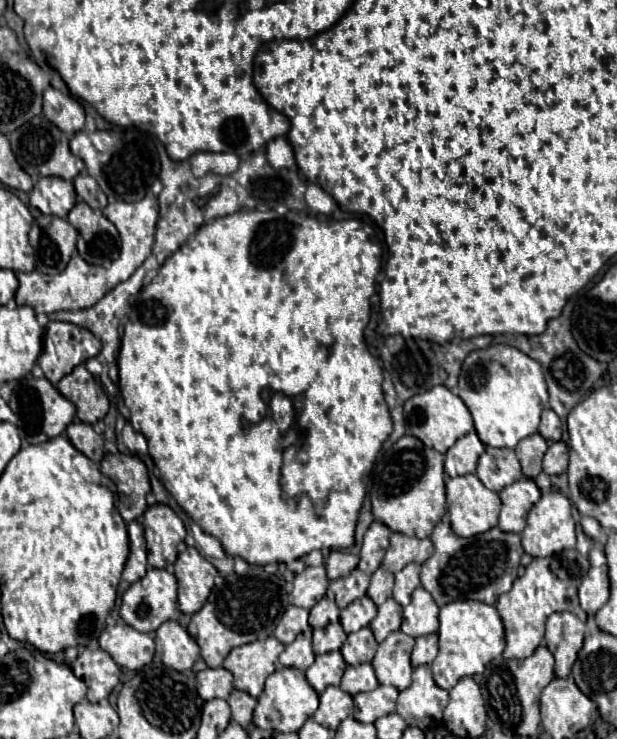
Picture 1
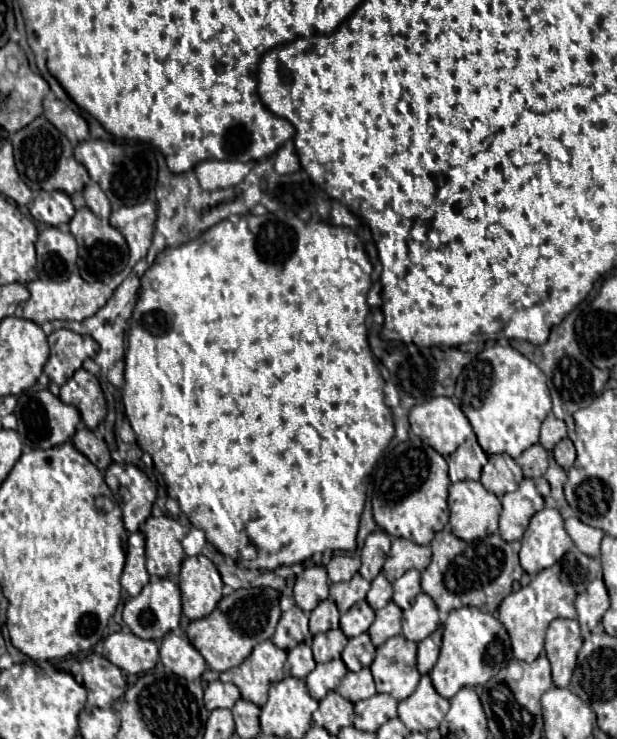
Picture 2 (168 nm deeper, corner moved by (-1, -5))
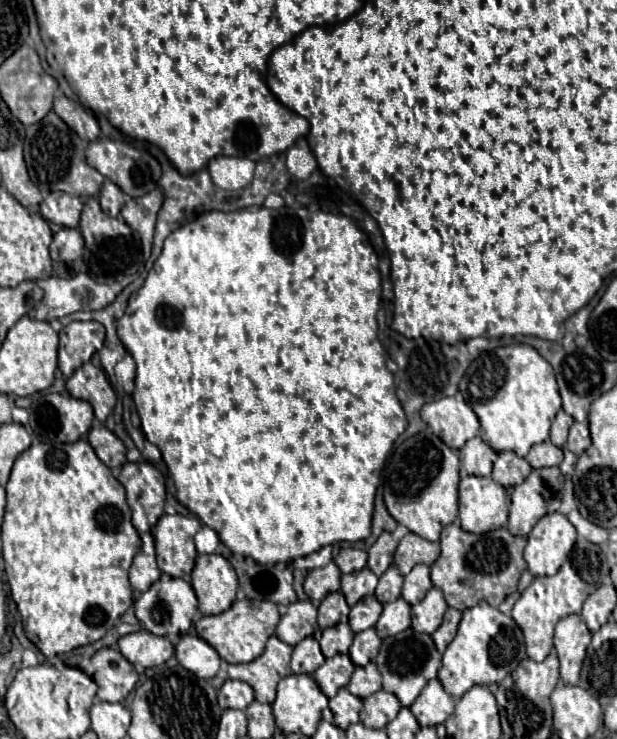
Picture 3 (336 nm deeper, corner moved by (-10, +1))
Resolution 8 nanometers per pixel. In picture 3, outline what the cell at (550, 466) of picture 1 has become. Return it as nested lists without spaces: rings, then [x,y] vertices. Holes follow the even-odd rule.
[[[573,423],[573,425],[571,425],[571,429],[569,429],[569,439],[567,439],[567,449],[573,451],[575,455],[581,455],[581,453],[589,447],[589,439],[585,439],[575,425],[581,425],[581,423]]]

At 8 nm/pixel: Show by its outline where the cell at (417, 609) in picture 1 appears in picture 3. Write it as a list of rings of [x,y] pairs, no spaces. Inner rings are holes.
[[[433,587],[425,599],[417,605],[413,605],[411,609],[411,617],[413,617],[413,629],[419,631],[419,633],[433,633],[441,621],[443,621],[443,615],[447,611],[447,603],[443,599],[443,593]]]

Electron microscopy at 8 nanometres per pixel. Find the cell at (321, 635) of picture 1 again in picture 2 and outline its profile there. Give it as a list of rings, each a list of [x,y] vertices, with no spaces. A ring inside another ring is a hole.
[[[330,629],[322,635],[316,635],[314,643],[312,643],[314,661],[324,663],[330,659],[338,659],[346,643],[348,643],[348,637],[340,629]]]

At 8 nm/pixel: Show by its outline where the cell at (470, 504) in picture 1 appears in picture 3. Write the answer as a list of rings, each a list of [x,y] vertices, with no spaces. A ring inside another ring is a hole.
[[[463,475],[459,483],[459,521],[469,533],[487,533],[507,523],[509,497],[491,477]]]

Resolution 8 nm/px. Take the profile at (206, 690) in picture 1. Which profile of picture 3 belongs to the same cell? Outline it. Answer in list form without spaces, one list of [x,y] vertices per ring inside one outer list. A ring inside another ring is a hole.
[[[227,679],[219,691],[221,709],[245,709],[253,703],[253,689],[245,681]]]

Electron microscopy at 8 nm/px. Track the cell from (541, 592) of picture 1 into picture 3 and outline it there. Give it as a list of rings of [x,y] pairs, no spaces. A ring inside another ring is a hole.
[[[569,561],[553,577],[535,577],[533,583],[521,593],[521,597],[517,599],[517,603],[513,607],[511,617],[521,627],[523,637],[525,637],[527,655],[533,661],[543,661],[549,655],[549,651],[553,647],[553,629],[555,629],[557,621],[561,617],[581,613],[581,605],[587,599],[587,595],[589,595],[587,583],[579,577],[579,573],[573,569],[573,565]]]

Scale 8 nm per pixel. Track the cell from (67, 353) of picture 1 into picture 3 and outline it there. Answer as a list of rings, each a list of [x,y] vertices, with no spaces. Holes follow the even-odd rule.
[[[73,321],[59,331],[59,369],[71,377],[101,347],[103,325],[97,321]],[[97,335],[97,337],[95,337]]]

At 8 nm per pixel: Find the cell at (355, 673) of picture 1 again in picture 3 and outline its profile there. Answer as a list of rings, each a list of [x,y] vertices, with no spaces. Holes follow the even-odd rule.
[[[369,663],[365,667],[355,667],[355,673],[347,685],[347,689],[355,695],[355,697],[369,697],[375,691],[381,689],[381,673],[377,669],[375,663]]]

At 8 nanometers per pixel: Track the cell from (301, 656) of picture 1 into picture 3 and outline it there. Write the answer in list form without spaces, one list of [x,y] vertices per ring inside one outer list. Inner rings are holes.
[[[313,637],[303,639],[299,645],[295,645],[291,656],[292,673],[305,673],[311,675],[319,665],[323,665],[325,657],[319,649],[319,643]]]

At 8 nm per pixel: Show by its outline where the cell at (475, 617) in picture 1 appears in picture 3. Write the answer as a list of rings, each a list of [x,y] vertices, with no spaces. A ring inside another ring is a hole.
[[[481,601],[479,605],[463,611],[459,631],[443,653],[439,681],[453,699],[459,699],[473,685],[503,681],[503,677],[507,677],[507,673],[511,673],[511,669],[515,669],[515,665],[519,665],[519,661],[525,657],[525,643],[519,625],[509,615],[503,615],[499,609],[491,607],[487,601]]]

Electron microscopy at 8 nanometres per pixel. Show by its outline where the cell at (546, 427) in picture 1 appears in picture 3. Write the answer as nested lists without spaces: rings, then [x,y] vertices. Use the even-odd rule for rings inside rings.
[[[559,411],[553,425],[551,425],[551,441],[557,445],[557,447],[563,447],[565,441],[567,441],[567,431],[569,427],[573,425],[573,417]]]

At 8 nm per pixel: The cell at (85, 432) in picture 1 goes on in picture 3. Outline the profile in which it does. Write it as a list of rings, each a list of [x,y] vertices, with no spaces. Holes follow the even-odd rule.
[[[93,427],[87,435],[91,447],[95,449],[97,457],[109,467],[109,469],[115,469],[115,467],[121,467],[127,459],[125,459],[125,445],[123,441],[113,433],[109,431],[107,427]]]

